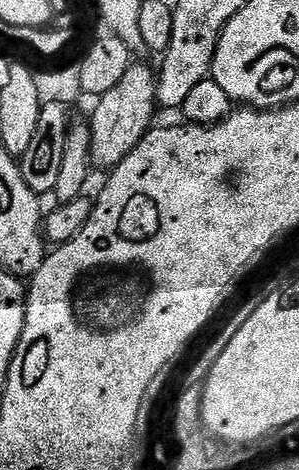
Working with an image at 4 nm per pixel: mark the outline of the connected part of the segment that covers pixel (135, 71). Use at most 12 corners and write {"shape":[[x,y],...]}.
{"shape":[[130,64],[96,98],[93,164],[111,171],[159,113],[157,73]]}

